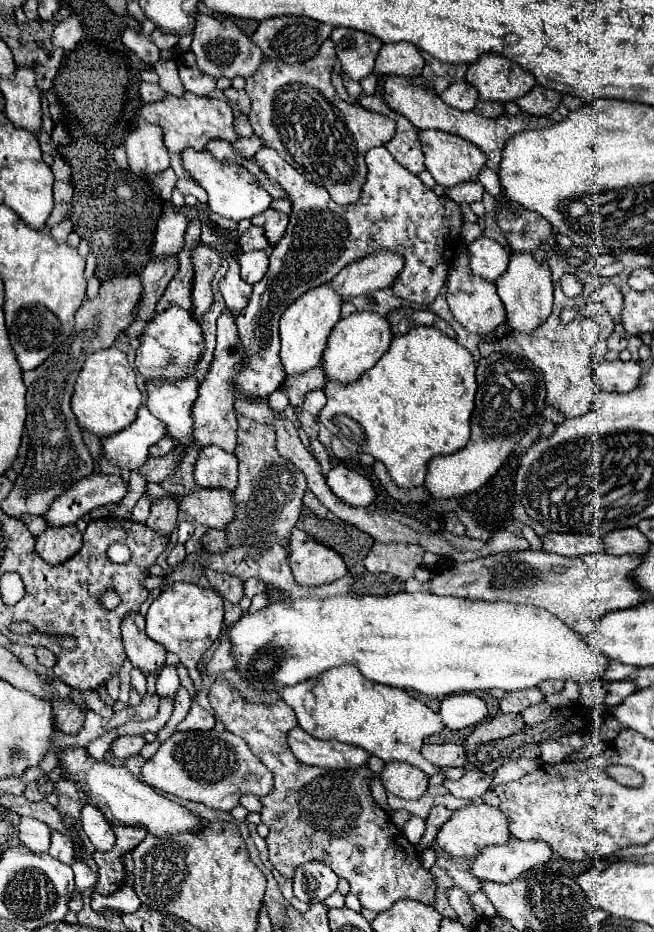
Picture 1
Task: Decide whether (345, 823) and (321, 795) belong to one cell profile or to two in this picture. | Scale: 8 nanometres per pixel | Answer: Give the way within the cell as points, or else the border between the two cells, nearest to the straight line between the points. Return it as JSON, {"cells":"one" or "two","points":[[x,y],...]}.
{"cells":"one","points":[[333,813]]}

